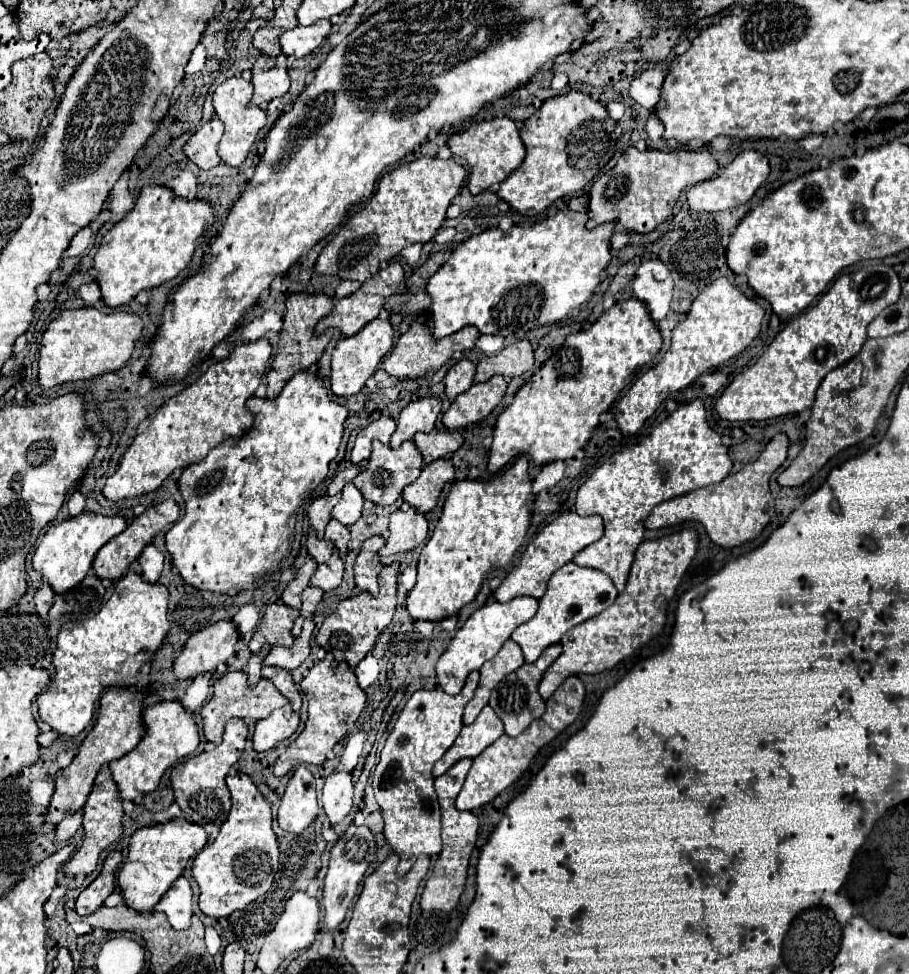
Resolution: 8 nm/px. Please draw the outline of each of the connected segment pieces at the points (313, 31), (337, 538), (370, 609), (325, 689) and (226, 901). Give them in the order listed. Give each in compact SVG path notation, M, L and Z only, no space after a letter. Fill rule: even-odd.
M322 19L316 21L310 27L298 25L296 29L290 29L288 33L280 35L280 45L284 55L294 55L294 57L306 57L310 55L330 33L330 21Z
M332 519L332 521L328 523L328 529L326 529L326 539L336 545L336 549L340 551L342 557L346 555L346 543L350 541L350 531L348 531L348 527L344 527L342 523L338 523L338 521Z
M394 561L392 565L386 565L378 575L378 585L380 585L378 597L372 597L370 593L364 591L360 595L340 601L336 611L330 613L324 619L322 627L318 629L316 643L324 647L328 653L332 653L336 661L346 661L354 669L366 657L366 653L372 651L376 637L392 621L392 615L396 609L396 577L398 577L398 563Z
M332 657L318 661L310 673L302 679L302 693L308 697L308 721L304 731L288 745L286 753L282 753L274 765L274 775L282 777L290 773L300 763L322 765L326 761L328 751L350 731L350 727L360 717L366 705L366 693L358 687L356 675L350 671L346 663L338 663L332 667Z
M246 773L228 777L228 789L232 795L232 809L218 837L206 845L194 859L192 877L200 887L200 911L208 917L228 917L238 909L246 909L252 901L264 895L278 871L278 843L272 831L270 803L256 789Z

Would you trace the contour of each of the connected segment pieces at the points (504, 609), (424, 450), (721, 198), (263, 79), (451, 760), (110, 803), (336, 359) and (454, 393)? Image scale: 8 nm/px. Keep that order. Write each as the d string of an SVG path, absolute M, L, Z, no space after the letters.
M518 597L508 603L494 601L494 603L486 603L478 611L474 611L470 615L470 619L464 623L464 627L454 635L454 639L450 641L450 645L446 647L446 651L440 655L440 659L436 663L438 687L450 695L460 693L468 673L480 669L488 659L492 659L500 651L504 641L512 635L512 631L520 623L526 623L528 619L532 619L536 615L536 611L538 611L538 601L532 597Z
M432 431L432 433L418 433L414 437L416 449L420 451L424 463L432 463L446 455L452 455L462 447L460 431Z
M742 151L734 157L734 161L724 169L722 175L688 189L688 193L686 193L688 207L692 211L706 211L706 213L734 209L734 207L746 203L756 193L756 189L766 181L768 173L770 173L770 165L768 165L766 155L762 155L758 151Z
M260 55L252 67L252 85L254 85L252 101L258 107L264 107L272 99L282 97L288 91L290 87L288 69L280 69L276 67L276 61Z
M486 705L472 725L462 727L458 739L448 749L448 753L444 753L444 757L434 763L434 771L432 771L434 777L440 777L442 773L446 773L448 767L452 767L464 757L476 757L488 745L492 745L500 735L504 735L504 725L498 719L498 715L492 711L492 707Z
M104 765L100 769L100 773L96 775L94 787L92 787L92 791L88 795L88 801L86 801L82 813L84 813L84 819L82 819L82 829L84 829L82 847L64 865L64 873L72 875L72 877L76 877L76 875L90 875L98 867L100 853L122 835L122 815L124 815L124 811L122 811L122 801L116 797L116 783L112 781L108 765Z
M376 317L372 323L368 323L356 335L340 339L334 347L332 365L330 365L330 389L332 389L332 393L334 395L344 395L344 397L356 395L364 387L366 379L374 375L382 357L390 353L392 343L394 343L392 339L394 339L394 329L392 329L390 321L386 317L384 319Z
M468 359L458 361L444 377L446 383L446 397L448 401L454 401L460 393L464 393L466 389L470 389L470 385L474 383L474 373L476 373L476 365Z

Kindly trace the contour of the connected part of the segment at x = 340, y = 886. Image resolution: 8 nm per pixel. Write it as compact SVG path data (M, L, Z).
M350 825L346 829L346 833L332 847L330 863L328 863L328 875L324 879L324 899L322 899L324 925L328 929L336 929L344 921L346 911L348 911L354 895L356 895L358 883L364 877L374 855L376 855L376 841L374 841L372 831L368 827L358 827L358 825Z

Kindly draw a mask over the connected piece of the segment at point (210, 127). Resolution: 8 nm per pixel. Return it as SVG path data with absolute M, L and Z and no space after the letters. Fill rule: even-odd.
M214 117L212 121L208 121L200 131L196 131L190 141L184 145L184 155L198 165L198 169L208 171L216 165L220 165L220 157L216 153L218 149L218 141L222 137L222 121L218 117Z

